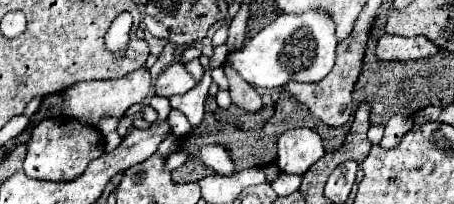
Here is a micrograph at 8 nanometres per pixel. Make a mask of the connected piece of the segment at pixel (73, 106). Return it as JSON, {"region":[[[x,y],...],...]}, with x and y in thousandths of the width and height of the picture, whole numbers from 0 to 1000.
{"region":[[[302,338],[267,387],[253,397],[174,397],[161,407],[152,436],[143,436],[139,475],[143,475],[143,564],[152,564],[156,583],[170,583],[174,603],[187,603],[196,623],[218,613],[222,583],[231,574],[253,574],[267,583],[275,564],[275,544],[297,515],[297,505],[315,505],[324,485],[324,466],[333,456],[333,368],[324,338]]]}

